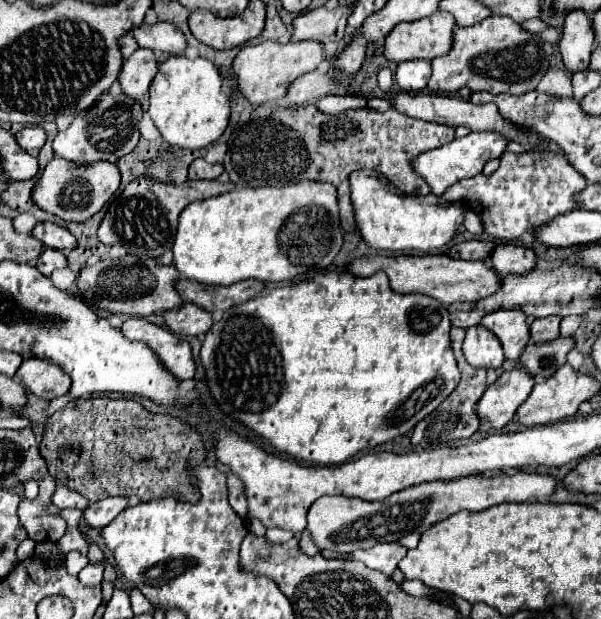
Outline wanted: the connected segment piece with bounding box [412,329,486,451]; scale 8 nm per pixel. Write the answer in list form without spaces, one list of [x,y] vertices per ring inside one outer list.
[[[452,329],[450,331],[450,339],[452,339],[452,349],[458,361],[458,369],[462,373],[462,381],[460,385],[440,403],[440,407],[430,413],[426,419],[422,419],[412,433],[412,449],[416,451],[430,451],[432,447],[452,447],[458,443],[464,443],[466,439],[470,439],[480,423],[480,419],[474,413],[474,405],[478,403],[478,399],[482,397],[482,393],[486,391],[486,371],[484,369],[474,369],[466,363],[464,355],[462,355],[462,341],[464,341],[464,329]]]

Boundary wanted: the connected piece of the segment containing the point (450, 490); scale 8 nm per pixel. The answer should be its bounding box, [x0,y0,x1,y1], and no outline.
[306,473,554,553]

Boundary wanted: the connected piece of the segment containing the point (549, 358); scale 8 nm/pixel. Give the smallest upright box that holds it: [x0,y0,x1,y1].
[518,337,574,381]

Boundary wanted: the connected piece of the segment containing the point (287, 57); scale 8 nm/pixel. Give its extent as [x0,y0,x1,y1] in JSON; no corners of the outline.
[232,41,324,105]

